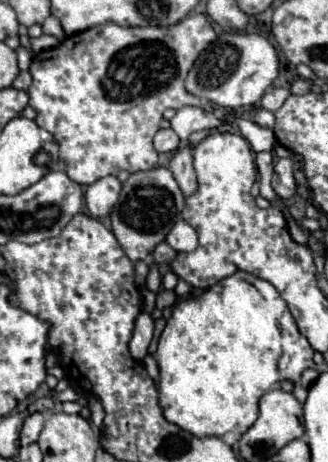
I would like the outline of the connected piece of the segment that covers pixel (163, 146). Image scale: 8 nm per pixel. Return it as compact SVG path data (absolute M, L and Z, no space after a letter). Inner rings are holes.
M166 128L166 130L158 130L158 134L154 136L154 148L158 152L176 152L180 148L180 138L174 134L172 128Z

